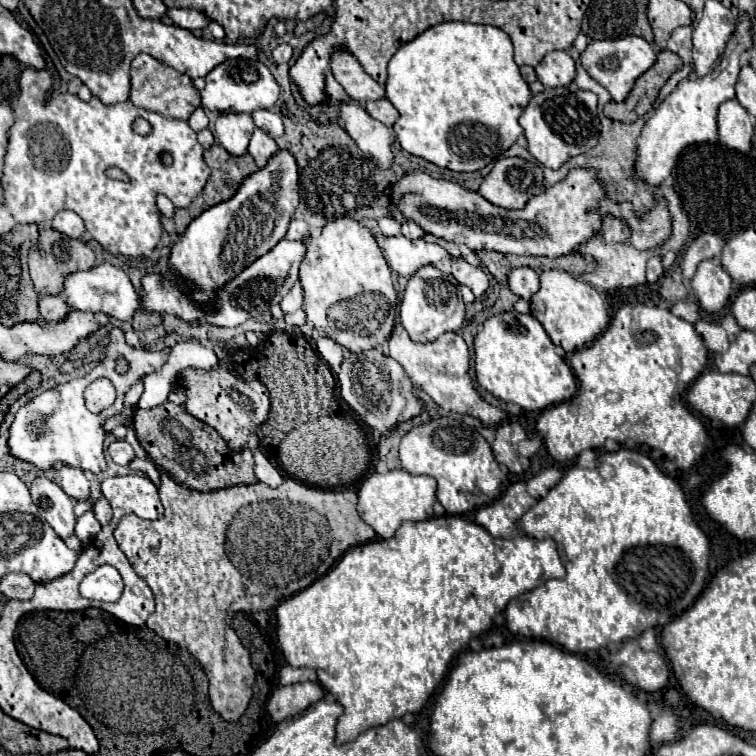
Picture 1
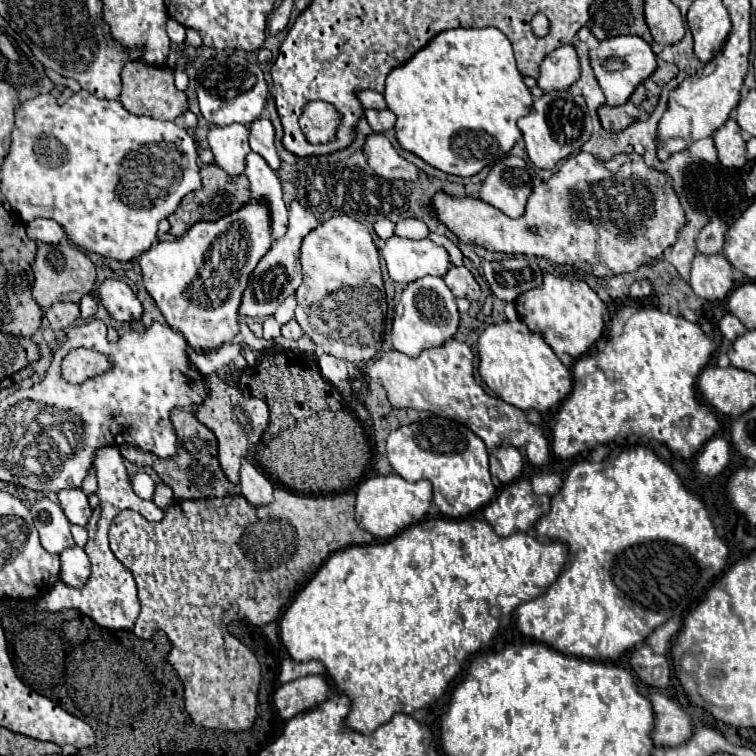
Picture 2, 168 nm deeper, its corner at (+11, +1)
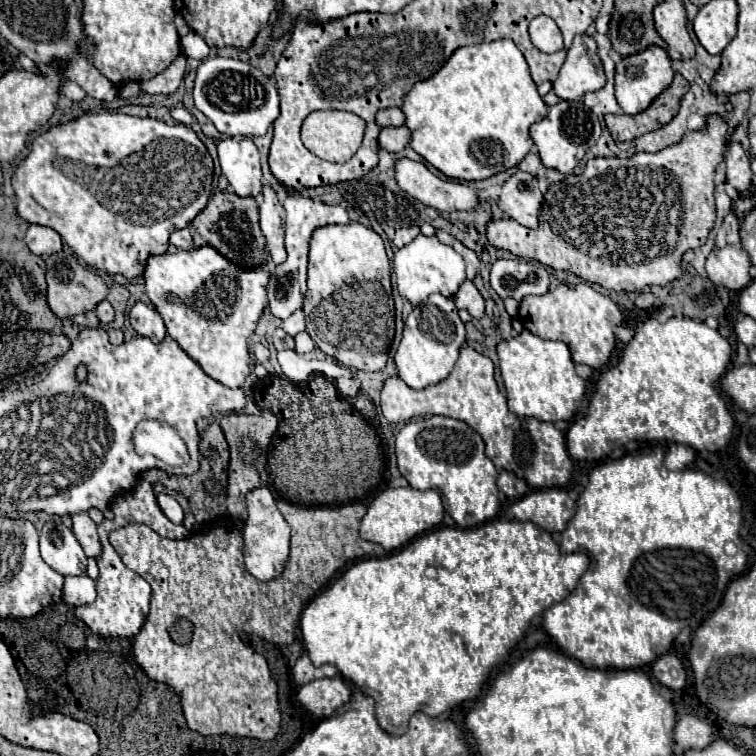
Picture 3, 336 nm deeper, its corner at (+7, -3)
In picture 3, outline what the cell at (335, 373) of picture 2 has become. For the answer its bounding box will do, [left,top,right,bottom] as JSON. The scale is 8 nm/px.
[335,377,359,397]

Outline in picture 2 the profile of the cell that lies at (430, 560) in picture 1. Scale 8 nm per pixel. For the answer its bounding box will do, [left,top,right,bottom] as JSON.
[281,519,567,733]

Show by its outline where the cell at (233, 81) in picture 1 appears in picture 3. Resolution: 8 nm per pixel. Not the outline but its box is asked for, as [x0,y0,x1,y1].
[193,57,279,137]

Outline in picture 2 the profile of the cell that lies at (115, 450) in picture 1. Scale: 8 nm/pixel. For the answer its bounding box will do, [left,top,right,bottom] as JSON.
[133,471,155,501]

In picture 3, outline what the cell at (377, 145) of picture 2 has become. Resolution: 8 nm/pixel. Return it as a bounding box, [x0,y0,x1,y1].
[393,157,479,211]

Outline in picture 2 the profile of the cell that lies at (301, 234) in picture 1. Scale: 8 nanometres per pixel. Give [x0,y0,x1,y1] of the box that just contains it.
[245,153,287,239]

